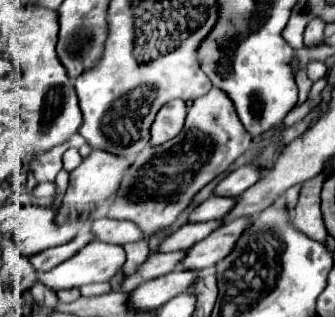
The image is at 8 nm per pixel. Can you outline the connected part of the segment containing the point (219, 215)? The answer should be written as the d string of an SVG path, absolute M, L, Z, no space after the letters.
M209 197L189 215L189 221L199 223L209 219L223 219L225 215L229 215L229 211L233 211L235 203L237 203L237 197Z

